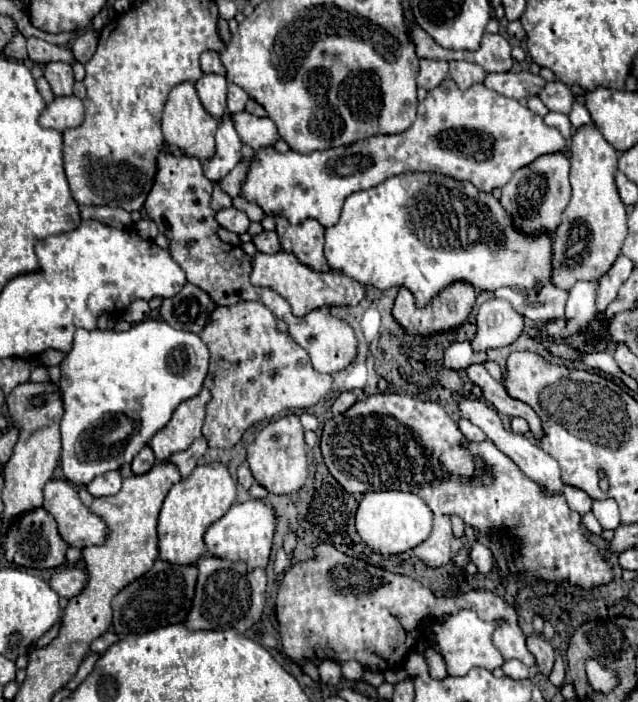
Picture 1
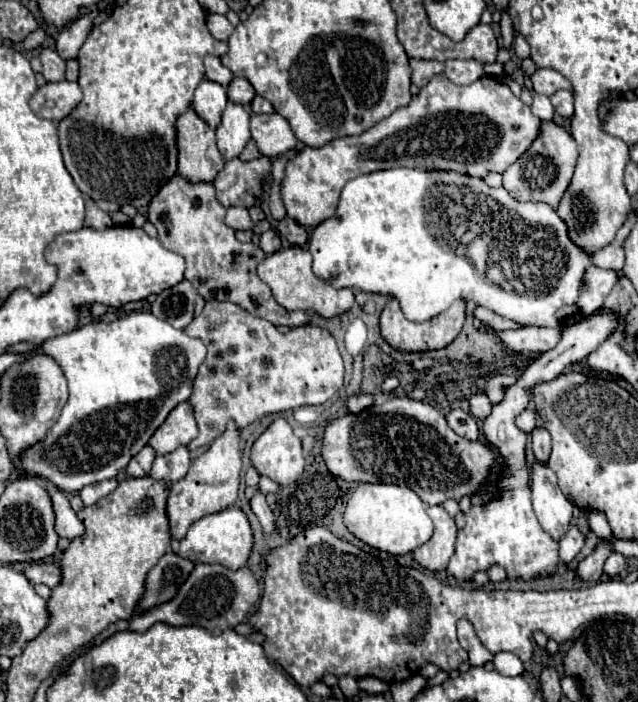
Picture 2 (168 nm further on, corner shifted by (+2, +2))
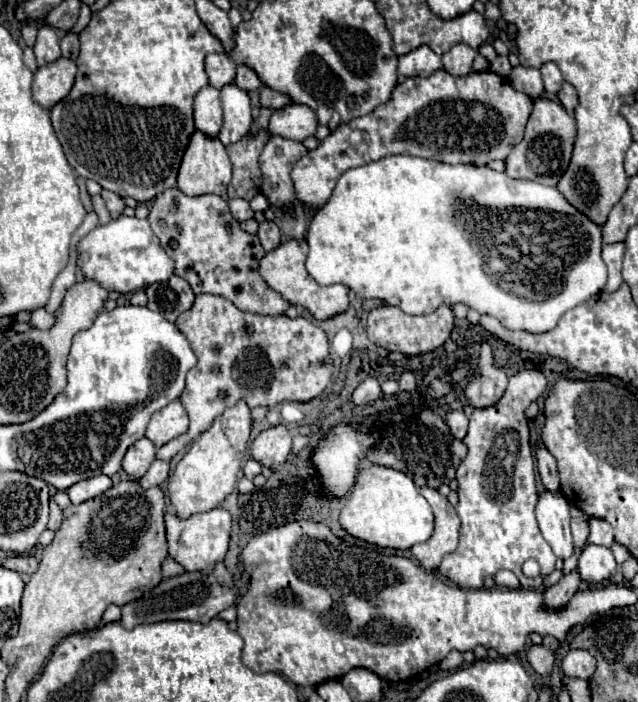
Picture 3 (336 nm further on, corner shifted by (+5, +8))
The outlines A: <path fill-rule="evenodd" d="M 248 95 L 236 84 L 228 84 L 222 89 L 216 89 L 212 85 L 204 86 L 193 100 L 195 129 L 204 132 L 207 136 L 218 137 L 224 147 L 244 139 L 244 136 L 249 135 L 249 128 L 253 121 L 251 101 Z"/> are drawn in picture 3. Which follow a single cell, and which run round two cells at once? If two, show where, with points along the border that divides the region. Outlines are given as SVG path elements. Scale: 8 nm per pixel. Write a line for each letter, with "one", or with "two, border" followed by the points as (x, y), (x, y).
A: two, border (220, 89), (219, 99), (222, 122), (217, 136)

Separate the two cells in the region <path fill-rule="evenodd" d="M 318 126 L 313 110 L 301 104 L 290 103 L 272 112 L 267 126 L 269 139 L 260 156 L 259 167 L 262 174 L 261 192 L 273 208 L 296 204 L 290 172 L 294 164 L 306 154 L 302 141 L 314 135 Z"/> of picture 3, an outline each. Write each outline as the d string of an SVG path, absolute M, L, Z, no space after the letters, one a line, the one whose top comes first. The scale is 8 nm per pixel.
M290 103L272 112L267 131L269 137L281 136L287 140L301 142L314 135L318 126L311 108Z
M281 136L269 137L259 159L262 174L261 192L273 208L296 204L295 190L290 172L296 162L306 154L301 142Z

